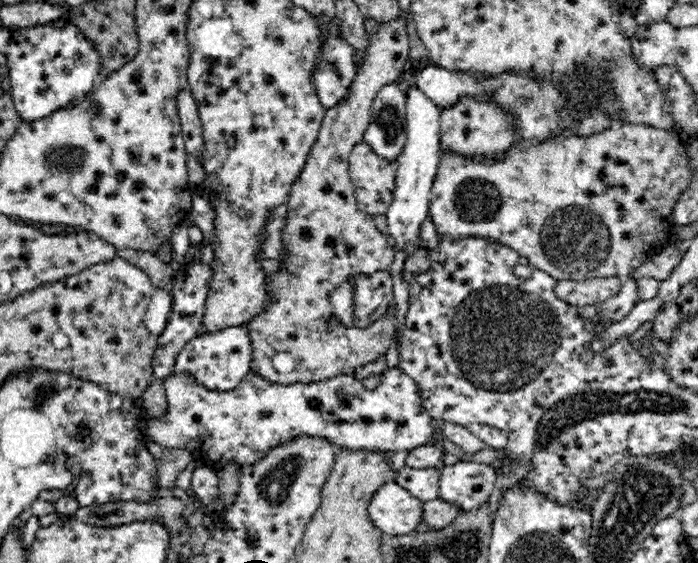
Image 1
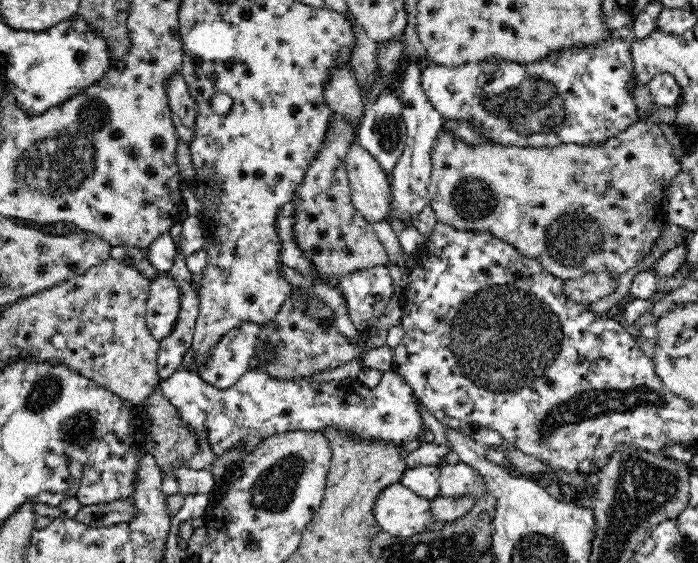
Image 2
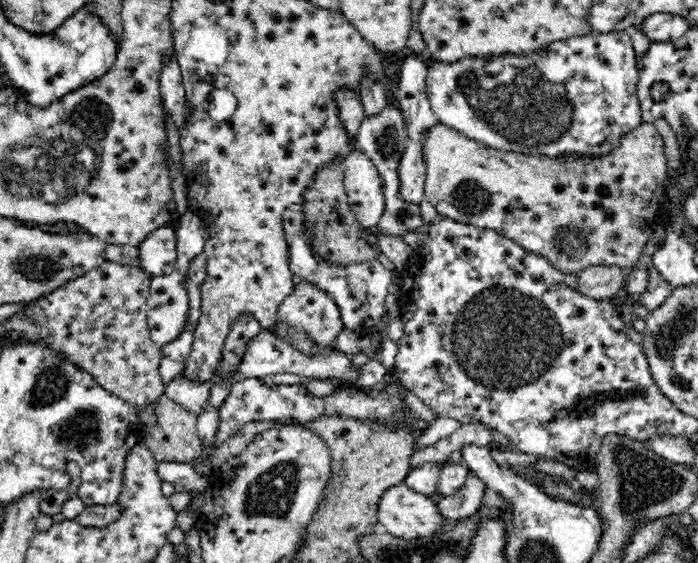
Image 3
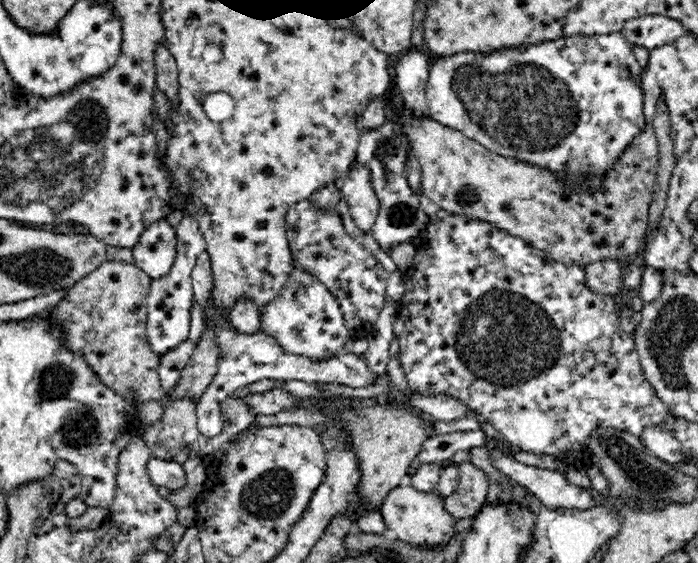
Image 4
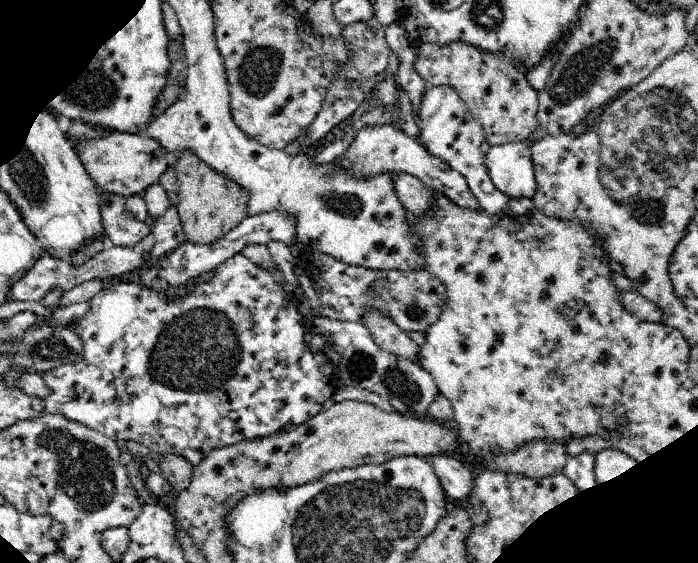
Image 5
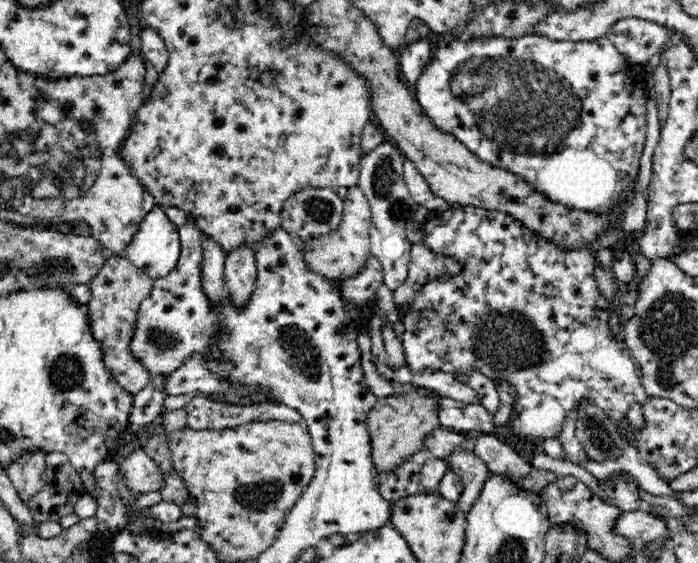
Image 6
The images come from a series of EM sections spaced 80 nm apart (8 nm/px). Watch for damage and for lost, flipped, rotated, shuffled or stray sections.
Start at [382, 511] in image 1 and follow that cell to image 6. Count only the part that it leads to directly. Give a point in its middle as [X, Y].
[434, 527]

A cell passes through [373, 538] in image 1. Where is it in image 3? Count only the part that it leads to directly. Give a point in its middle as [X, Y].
[369, 457]

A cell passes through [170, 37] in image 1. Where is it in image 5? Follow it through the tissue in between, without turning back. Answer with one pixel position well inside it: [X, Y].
[678, 139]

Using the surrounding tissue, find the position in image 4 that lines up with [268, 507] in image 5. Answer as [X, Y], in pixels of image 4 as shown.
[565, 178]

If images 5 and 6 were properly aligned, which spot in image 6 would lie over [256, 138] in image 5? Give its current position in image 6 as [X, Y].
[314, 449]

